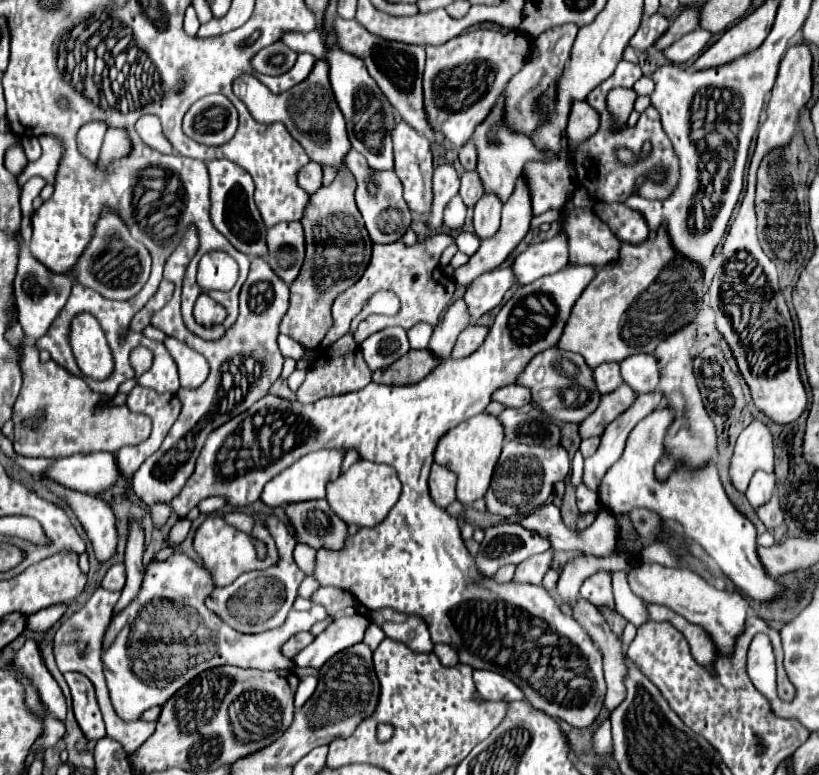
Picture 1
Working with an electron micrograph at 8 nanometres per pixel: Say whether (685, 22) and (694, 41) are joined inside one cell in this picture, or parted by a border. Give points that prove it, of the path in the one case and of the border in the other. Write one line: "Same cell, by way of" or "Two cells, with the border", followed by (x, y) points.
Two cells, with the border (662, 51), (698, 27)

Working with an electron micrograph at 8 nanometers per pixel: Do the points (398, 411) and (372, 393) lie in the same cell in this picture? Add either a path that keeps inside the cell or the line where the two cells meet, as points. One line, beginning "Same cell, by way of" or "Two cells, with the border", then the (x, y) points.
Same cell, by way of (388, 400)

